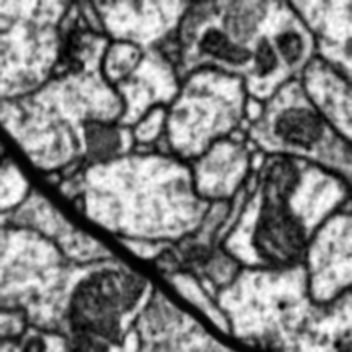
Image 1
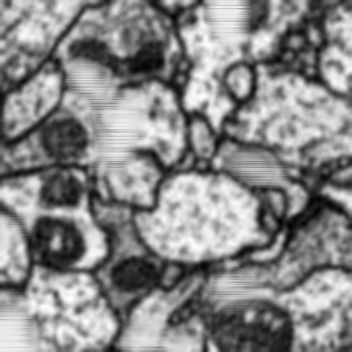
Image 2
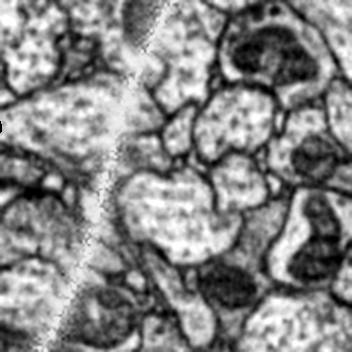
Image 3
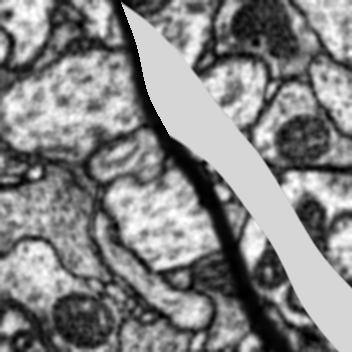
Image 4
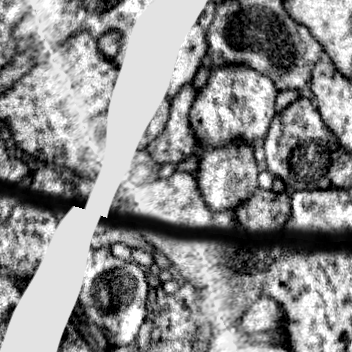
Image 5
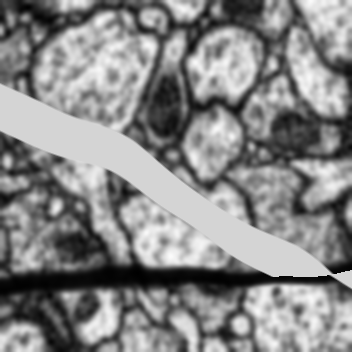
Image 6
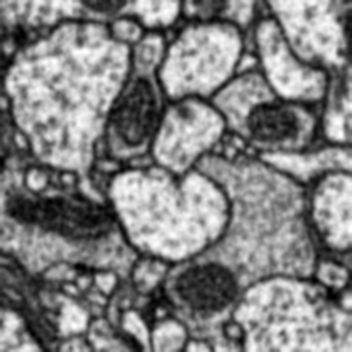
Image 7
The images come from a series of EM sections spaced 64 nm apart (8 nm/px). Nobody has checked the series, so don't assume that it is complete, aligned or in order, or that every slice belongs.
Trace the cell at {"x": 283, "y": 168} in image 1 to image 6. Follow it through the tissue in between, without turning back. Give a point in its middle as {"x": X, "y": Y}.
{"x": 329, "y": 177}

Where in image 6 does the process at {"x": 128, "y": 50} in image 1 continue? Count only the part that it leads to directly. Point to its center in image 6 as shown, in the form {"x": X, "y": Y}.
{"x": 156, "y": 18}

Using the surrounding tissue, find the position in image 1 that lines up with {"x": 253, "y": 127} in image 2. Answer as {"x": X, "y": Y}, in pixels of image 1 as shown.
{"x": 99, "y": 106}

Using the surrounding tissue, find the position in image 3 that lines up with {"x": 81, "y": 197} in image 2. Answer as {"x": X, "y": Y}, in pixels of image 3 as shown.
{"x": 291, "y": 215}

